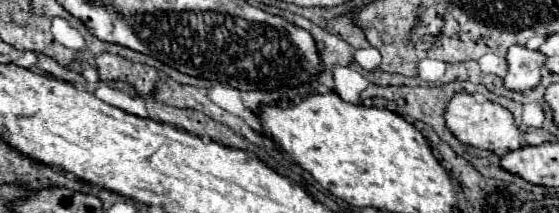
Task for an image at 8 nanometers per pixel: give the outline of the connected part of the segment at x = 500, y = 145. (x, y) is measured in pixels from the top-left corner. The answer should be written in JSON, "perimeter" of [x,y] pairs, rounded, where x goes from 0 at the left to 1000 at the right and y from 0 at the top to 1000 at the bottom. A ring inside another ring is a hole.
{"perimeter":[[[830,432],[816,441],[805,469],[801,526],[798,526],[798,582],[823,667],[841,676],[848,695],[866,695],[866,704],[887,714],[894,732],[941,685],[937,620],[923,592],[912,516],[905,516],[902,498],[891,498],[884,479],[873,479],[873,469],[852,479],[852,451],[841,451],[841,441],[830,441]]]}

